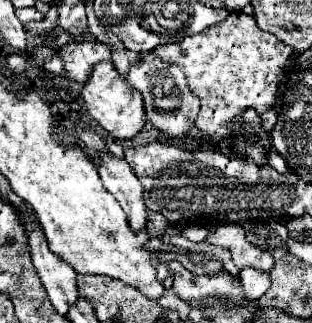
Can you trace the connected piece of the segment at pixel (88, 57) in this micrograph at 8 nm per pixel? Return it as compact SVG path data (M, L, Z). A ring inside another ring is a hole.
M99 41L69 43L59 49L59 55L65 61L65 75L73 81L85 83L99 61L111 61L111 47Z

